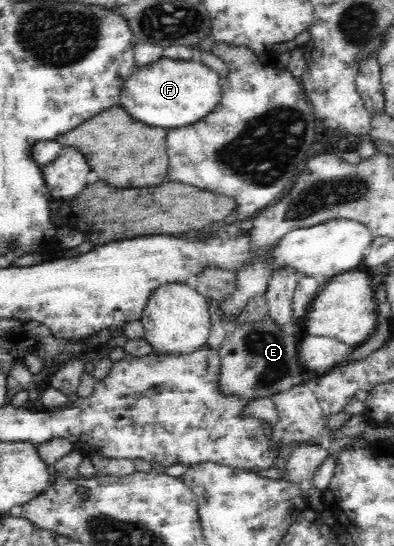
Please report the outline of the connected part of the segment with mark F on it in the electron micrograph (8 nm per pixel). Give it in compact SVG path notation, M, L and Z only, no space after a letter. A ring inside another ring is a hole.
M162 57L135 67L123 80L118 106L136 122L157 127L195 123L211 111L220 98L222 77L203 62Z

